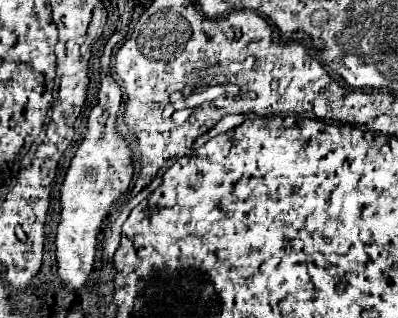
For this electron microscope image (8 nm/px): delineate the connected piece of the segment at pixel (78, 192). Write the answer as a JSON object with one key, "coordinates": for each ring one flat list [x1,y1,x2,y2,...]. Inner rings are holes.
{"coordinates":[[116,31,100,57,100,89,98,89,98,101,96,107,88,115,88,131,78,147,70,169,66,173,66,179,62,183,62,215,56,235,56,257,58,257,58,275,64,281,64,287,68,291,78,291,84,287,84,281,88,279,92,267,94,267,94,255,96,255,96,235,100,231,102,221,108,215,108,209,118,203,118,199,126,193,130,187,134,165,132,165,132,149,122,139,122,135,116,129,116,117,122,103,122,91,116,85,116,81,110,75,108,63,111,62,110,51,116,43,124,39,126,31]]}

